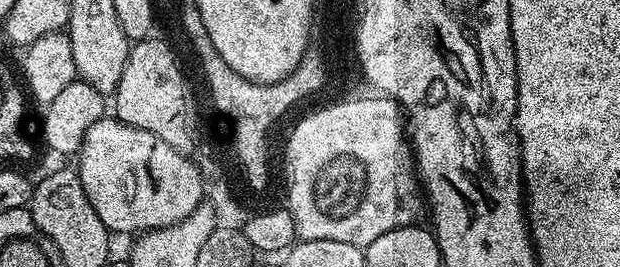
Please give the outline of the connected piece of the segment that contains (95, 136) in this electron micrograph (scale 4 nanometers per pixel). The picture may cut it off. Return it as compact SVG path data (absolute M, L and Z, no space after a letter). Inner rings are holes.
M104 116L88 128L76 161L78 178L82 181L92 208L96 208L96 216L100 216L106 229L115 235L137 235L139 232L161 230L164 226L175 226L188 217L190 207L194 206L195 199L198 198L198 180L190 166L182 162L177 154L167 150L157 138L153 138L152 132L132 128L114 116Z

